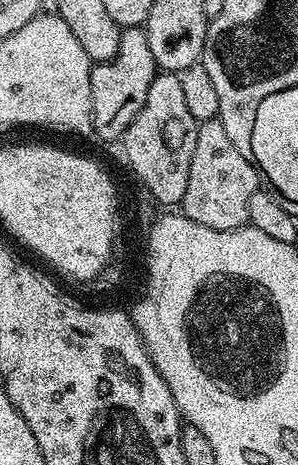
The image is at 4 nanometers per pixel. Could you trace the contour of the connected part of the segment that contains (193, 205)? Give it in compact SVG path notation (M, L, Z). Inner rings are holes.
M219 118L199 122L192 168L188 168L188 188L180 203L181 213L204 228L235 230L249 223L248 200L260 189L258 167L236 149Z

